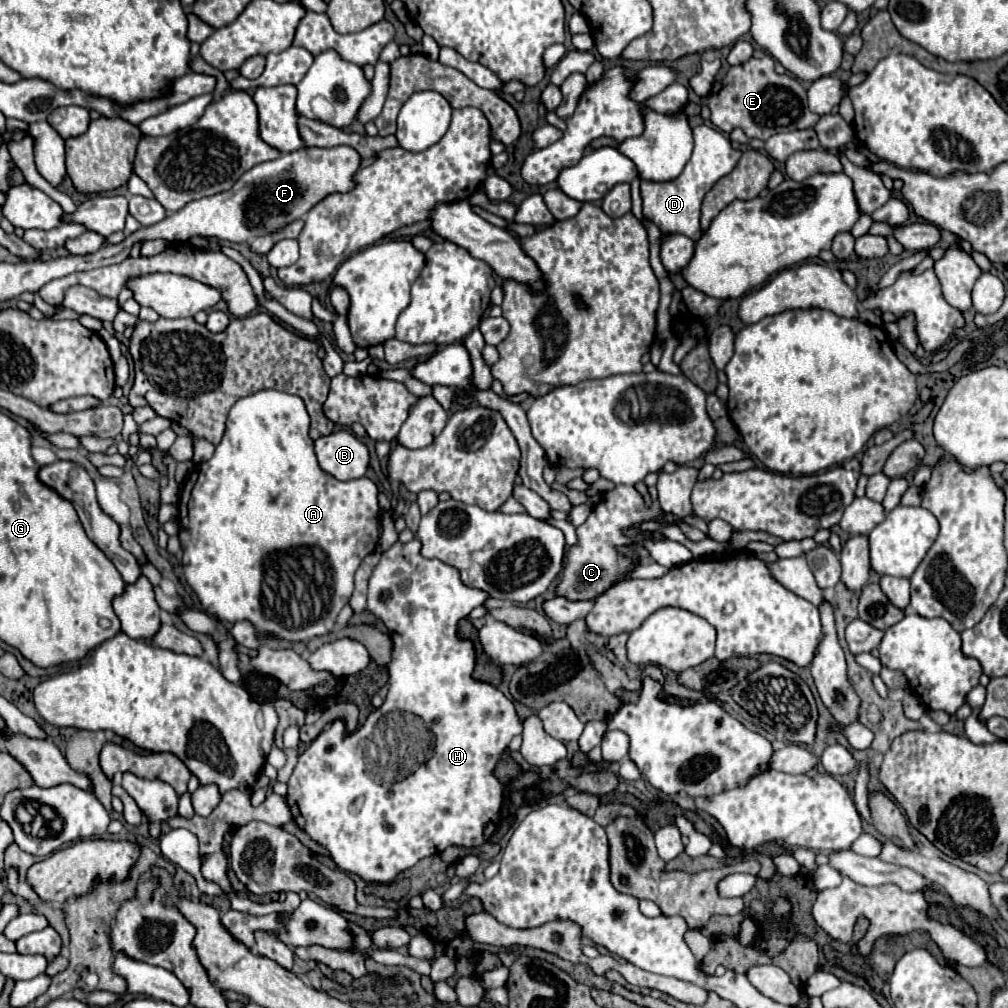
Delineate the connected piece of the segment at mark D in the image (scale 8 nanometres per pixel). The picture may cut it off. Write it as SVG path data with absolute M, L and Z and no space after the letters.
M697 126L693 128L693 136L695 136L693 156L685 164L683 172L675 180L667 180L667 182L641 180L641 198L643 198L643 216L649 218L653 224L657 224L661 230L685 234L691 240L697 240L701 236L701 226L699 226L701 200L721 176L729 174L735 168L741 152L731 148L731 142L715 128Z

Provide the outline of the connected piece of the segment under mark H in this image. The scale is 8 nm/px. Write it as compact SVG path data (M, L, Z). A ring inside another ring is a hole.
M417 538L407 544L395 542L383 552L369 578L367 608L385 622L393 640L393 662L389 664L389 694L385 704L379 710L373 710L365 724L353 734L347 734L341 720L329 724L301 754L299 764L287 782L287 802L295 822L331 852L333 862L343 872L357 874L361 880L377 884L393 882L403 870L431 854L441 854L449 846L477 848L493 836L503 802L503 786L493 770L511 738L523 730L513 702L495 686L473 680L473 642L457 638L457 622L475 606L481 606L487 594L463 586L457 570L451 566L421 558L419 548L421 544ZM403 764L413 764L413 774L403 778Z

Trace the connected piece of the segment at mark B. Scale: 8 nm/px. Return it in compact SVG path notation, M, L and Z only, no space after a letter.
M345 428L317 438L315 454L321 470L341 482L365 476L369 466L367 446Z

